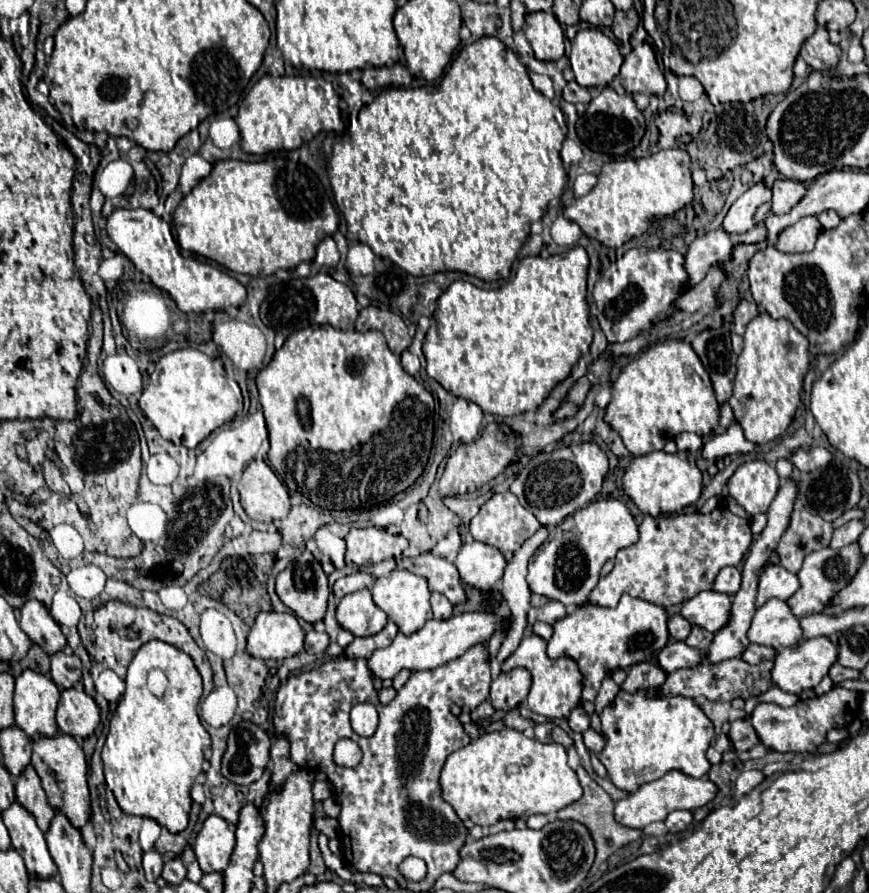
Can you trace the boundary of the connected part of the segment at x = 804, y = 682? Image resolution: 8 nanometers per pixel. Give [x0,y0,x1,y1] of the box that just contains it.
[771,636,839,694]

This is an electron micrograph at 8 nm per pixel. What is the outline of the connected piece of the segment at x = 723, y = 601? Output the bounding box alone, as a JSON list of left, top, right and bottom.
[681,590,731,632]

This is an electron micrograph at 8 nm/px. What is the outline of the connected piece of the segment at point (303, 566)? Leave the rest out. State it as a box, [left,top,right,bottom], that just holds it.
[275,552,329,624]

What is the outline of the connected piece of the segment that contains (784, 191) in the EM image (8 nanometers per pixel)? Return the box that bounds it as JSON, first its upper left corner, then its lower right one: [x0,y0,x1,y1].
[771,180,805,214]

